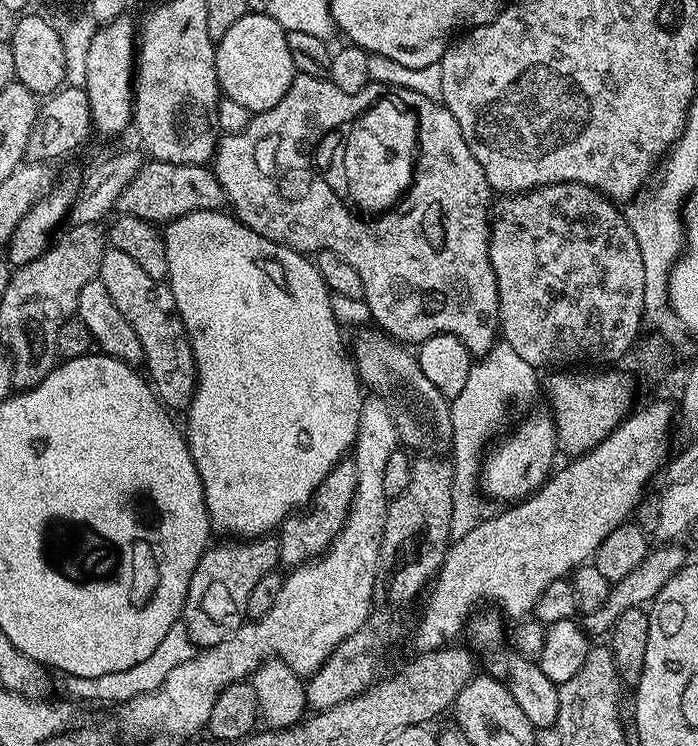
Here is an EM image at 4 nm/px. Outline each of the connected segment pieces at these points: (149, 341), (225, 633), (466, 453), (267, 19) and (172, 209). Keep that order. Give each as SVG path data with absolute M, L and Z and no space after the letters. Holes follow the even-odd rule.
M105 247L102 254L102 266L99 277L102 286L110 293L114 306L118 306L122 318L134 326L138 342L142 342L144 351L143 367L157 397L169 410L187 409L188 401L196 393L196 363L192 357L190 338L186 326L178 314L174 294L164 280L155 280L122 250Z
M248 538L243 542L228 543L232 544L213 543L208 547L190 578L190 586L182 613L182 623L184 629L190 634L193 644L200 650L230 638L230 634L234 634L244 625L248 614L246 602L250 602L250 594L254 590L254 585L258 583L258 578L262 578L268 572L277 571L280 564L280 545L275 539Z
M498 342L492 351L479 357L466 378L466 387L460 396L451 397L452 447L450 460L453 465L467 466L475 471L478 461L485 455L484 443L507 422L511 416L520 418L529 411L536 396L536 376L538 369L523 358L518 358L514 350L503 342ZM524 412L524 413L523 413ZM477 459L477 460L476 460Z
M249 11L247 16L238 18L238 22L234 22L234 26L230 26L230 30L226 30L224 37L216 44L216 83L219 91L227 99L239 102L254 114L269 112L271 108L278 106L278 102L286 94L295 75L297 70L290 58L288 33L267 12Z
M161 160L141 163L134 178L121 192L115 206L117 213L142 218L157 226L195 212L218 212L225 207L226 197L219 178L203 164L171 164Z

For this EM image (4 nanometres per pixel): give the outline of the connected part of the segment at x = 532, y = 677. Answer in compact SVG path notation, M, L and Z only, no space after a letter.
M477 611L466 624L466 636L468 632L469 640L467 643L470 645L471 651L476 654L485 651L484 664L488 667L485 668L487 675L501 680L506 686L506 690L510 690L510 694L514 694L514 702L518 702L518 707L522 710L522 714L526 714L533 729L551 729L558 718L558 694L560 693L558 685L550 682L550 678L546 678L546 674L542 674L540 665L535 659L528 659L510 646L506 639L506 630L504 634L503 622L505 623L505 621L495 611L492 611L493 613L479 612Z

